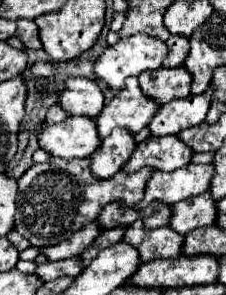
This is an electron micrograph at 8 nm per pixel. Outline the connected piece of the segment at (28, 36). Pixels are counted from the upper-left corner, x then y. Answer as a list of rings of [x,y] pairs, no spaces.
[[[20,19],[16,21],[18,23],[18,29],[16,29],[16,37],[24,43],[26,49],[40,49],[40,37],[38,37],[38,27],[34,21],[26,21],[26,19]]]

